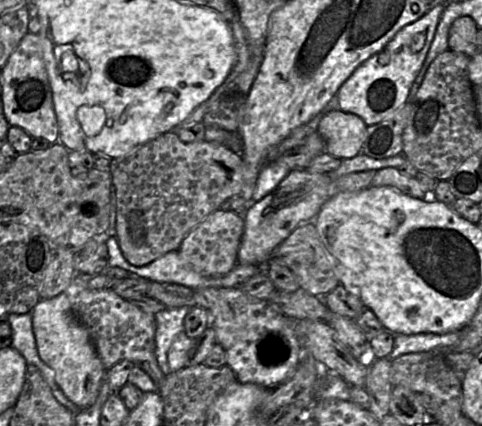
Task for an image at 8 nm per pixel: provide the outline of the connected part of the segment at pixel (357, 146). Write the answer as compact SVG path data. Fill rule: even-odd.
M333 109L320 120L317 132L325 143L325 152L341 160L362 153L368 125L353 113Z

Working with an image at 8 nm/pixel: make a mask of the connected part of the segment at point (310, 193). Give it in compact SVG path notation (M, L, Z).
M292 169L275 190L257 202L252 202L244 215L244 232L241 238L237 264L266 267L272 252L299 226L310 223L321 207L339 193L356 192L371 186L376 171L355 172L340 178L331 178L327 173L310 173L306 169Z

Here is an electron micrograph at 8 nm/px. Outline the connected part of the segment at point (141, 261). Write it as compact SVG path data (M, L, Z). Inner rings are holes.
M168 131L128 154L113 158L109 172L114 188L117 214L116 238L124 258L134 266L147 265L164 254L178 250L185 236L221 204L241 195L244 164L240 154L218 142L185 143Z

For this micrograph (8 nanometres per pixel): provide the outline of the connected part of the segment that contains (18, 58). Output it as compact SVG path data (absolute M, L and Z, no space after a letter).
M38 33L24 35L1 70L1 100L9 125L21 127L31 137L42 137L50 144L59 143L59 126Z

